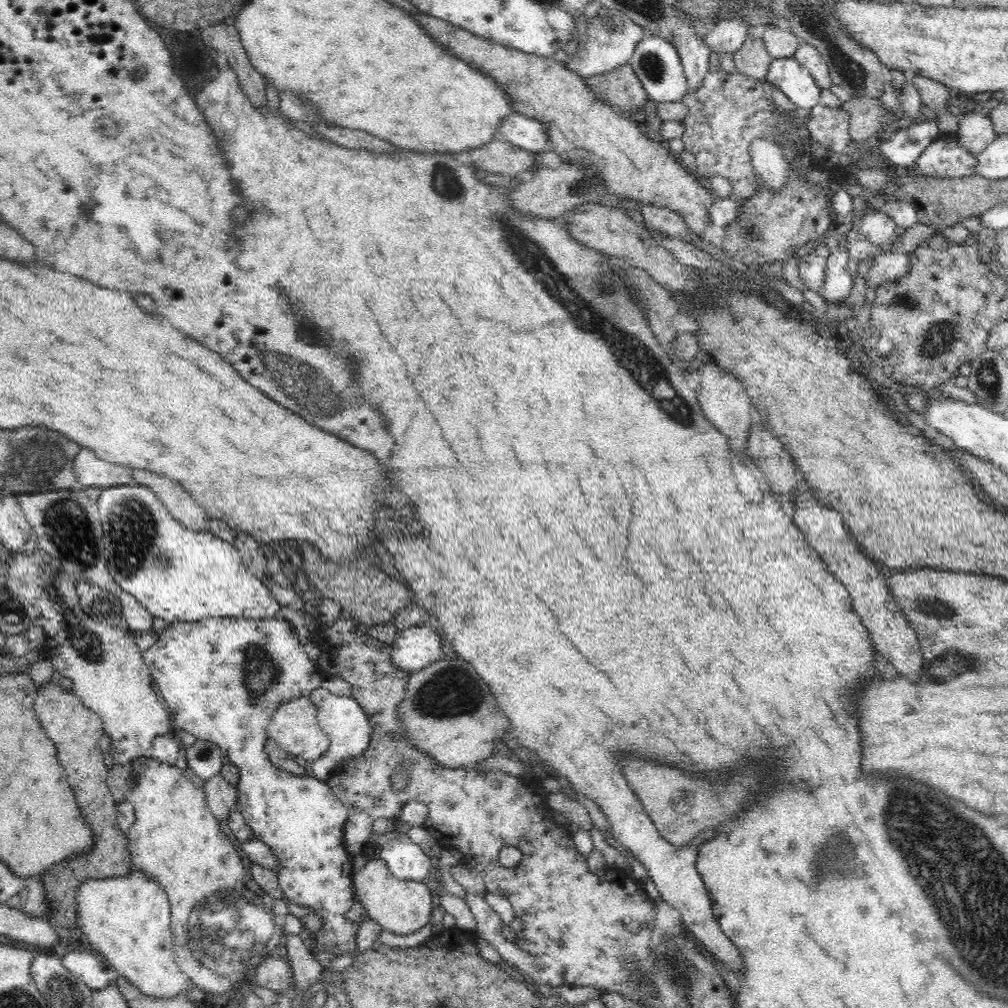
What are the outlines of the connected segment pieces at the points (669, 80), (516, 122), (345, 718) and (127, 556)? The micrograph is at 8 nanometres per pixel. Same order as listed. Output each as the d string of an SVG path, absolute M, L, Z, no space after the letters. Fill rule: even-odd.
M644 36L630 61L636 77L641 80L649 100L654 103L680 101L688 91L687 77L678 51L658 36Z
M513 112L502 120L498 132L502 134L504 141L508 141L536 156L549 149L546 127L536 118Z
M324 687L317 688L309 696L317 708L317 721L320 728L328 735L330 744L327 752L320 758L312 761L312 776L322 781L327 781L346 760L351 760L361 755L371 741L372 726L368 715L352 696L343 697L332 694Z
M136 484L106 488L100 493L96 503L104 524L103 542L115 585L127 594L132 594L153 616L175 623L199 621L214 614L216 617L253 619L265 619L278 614L281 604L264 582L248 570L233 544L216 538L211 532L196 533L181 526L150 488Z

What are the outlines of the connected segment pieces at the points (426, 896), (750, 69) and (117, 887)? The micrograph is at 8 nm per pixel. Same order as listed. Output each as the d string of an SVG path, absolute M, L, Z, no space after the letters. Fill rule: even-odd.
M380 859L368 860L353 876L355 898L366 910L366 916L376 920L385 930L394 934L412 934L430 922L431 910L436 899L429 887L422 882L396 878L385 862Z
M760 25L749 27L746 41L734 54L736 71L747 78L763 81L773 60L764 45L763 28Z
M132 866L130 872L124 876L117 876L107 879L95 879L95 878L87 878L84 879L77 890L77 914L78 914L78 926L80 930L82 930L82 935L85 938L85 945L88 944L90 949L100 956L104 958L110 965L116 969L116 972L120 973L120 975L128 978L130 982L136 988L140 989L144 994L150 995L150 997L154 998L162 998L166 997L175 997L177 994L182 993L182 995L186 995L188 990L191 990L193 985L190 985L190 981L188 980L188 975L183 973L176 963L174 958L174 949L172 948L172 931L171 931L171 904L169 903L169 898L167 892L160 887L160 883L156 881L156 879L152 879L152 877L146 875L144 871L140 871L140 869Z

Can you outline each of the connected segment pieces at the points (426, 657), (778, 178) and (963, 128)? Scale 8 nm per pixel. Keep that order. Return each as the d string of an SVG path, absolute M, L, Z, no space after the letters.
M436 624L400 630L392 645L392 665L404 672L416 672L442 659L442 642Z
M764 138L752 140L751 159L762 183L780 193L790 179L790 164L781 147Z
M975 106L963 107L962 119L956 134L966 151L978 156L996 138L996 131L988 115L980 114Z

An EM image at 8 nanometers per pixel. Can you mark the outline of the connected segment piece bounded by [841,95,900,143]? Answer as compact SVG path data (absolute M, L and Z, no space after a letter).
M862 95L844 101L841 107L850 114L850 135L854 143L865 142L867 138L880 135L887 125L900 118L890 114L878 97Z

